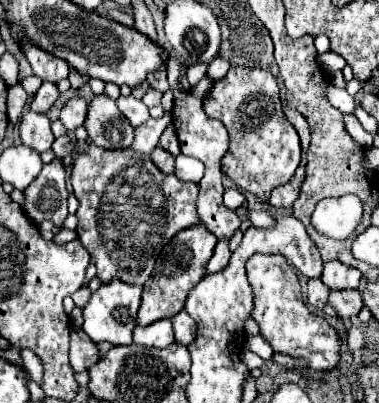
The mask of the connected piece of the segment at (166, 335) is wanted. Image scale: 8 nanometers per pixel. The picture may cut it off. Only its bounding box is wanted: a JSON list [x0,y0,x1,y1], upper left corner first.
[134,318,174,348]

